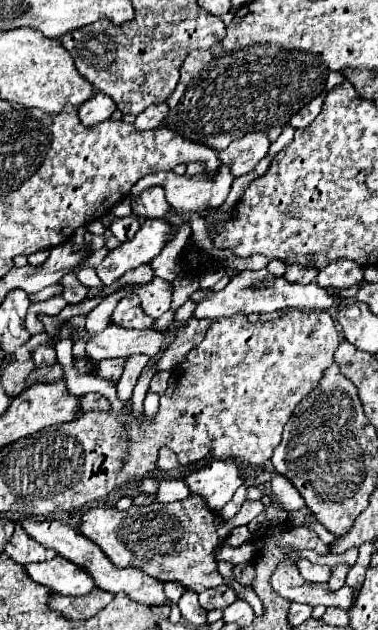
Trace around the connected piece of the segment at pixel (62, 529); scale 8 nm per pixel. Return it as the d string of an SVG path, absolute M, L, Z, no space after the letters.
M22 519L18 521L18 525L32 537L36 539L40 545L44 547L50 547L54 549L60 557L72 561L74 565L78 565L80 569L92 573L92 579L96 583L96 587L104 589L104 591L110 591L110 593L118 593L118 591L124 591L126 595L130 595L134 601L140 601L144 605L170 605L170 601L166 599L164 595L164 583L160 583L158 579L146 575L144 571L140 569L118 569L116 565L110 563L110 559L102 553L102 549L92 543L88 537L76 533L70 525L62 523L62 521L56 521L56 519L44 519L44 521L32 521L32 519Z

